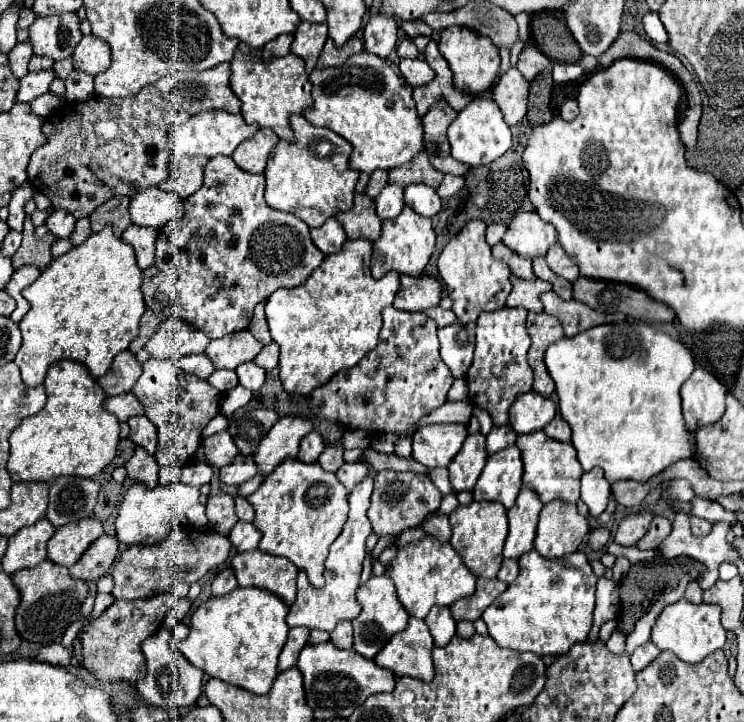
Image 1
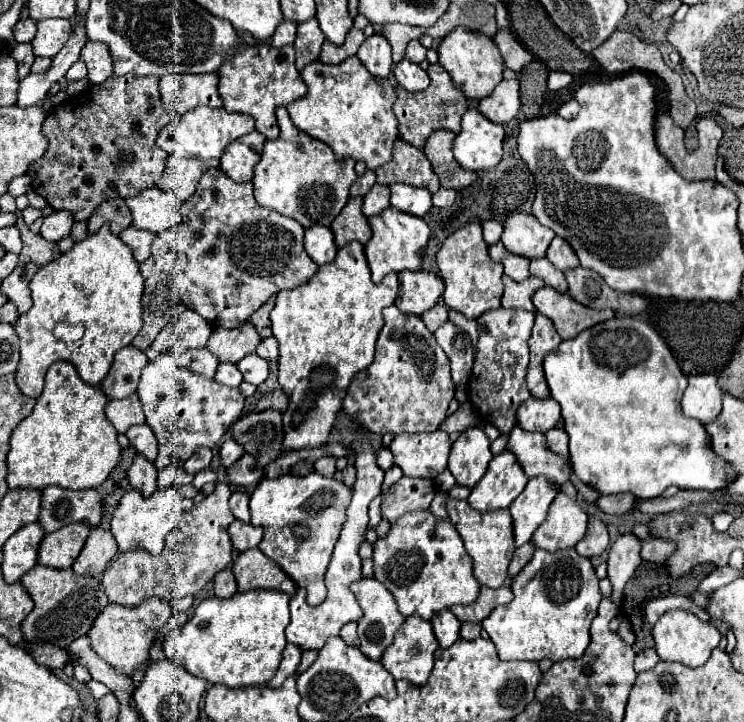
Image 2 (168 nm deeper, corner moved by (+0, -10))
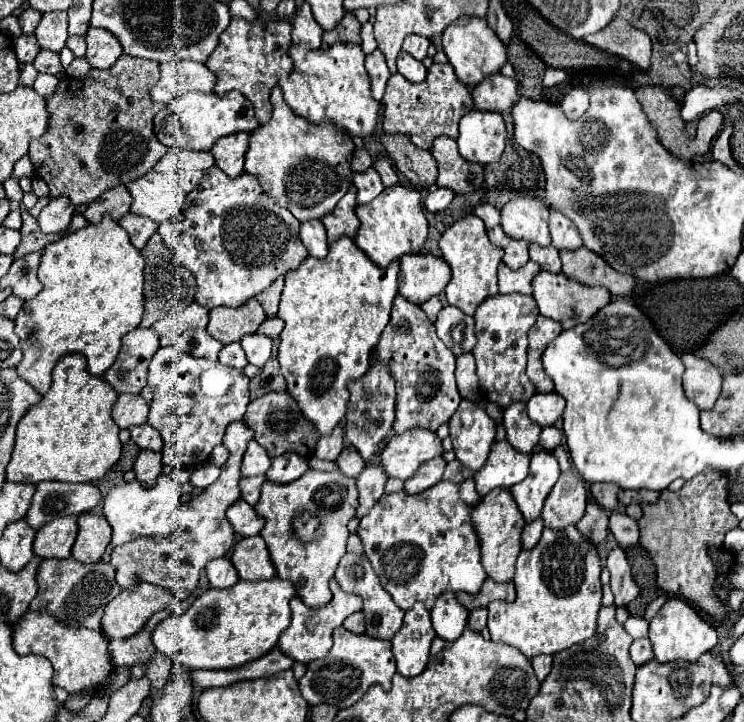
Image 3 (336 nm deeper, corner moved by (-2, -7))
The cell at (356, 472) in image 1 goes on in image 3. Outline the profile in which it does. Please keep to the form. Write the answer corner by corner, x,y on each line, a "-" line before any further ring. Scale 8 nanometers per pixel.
346,446
346,448
340,452
338,460
334,460
334,462
336,462
336,466
338,466
338,470
340,470
342,474
354,476
354,478
356,478
356,476
364,470
364,466
366,466
366,460
362,460
360,454
358,454
358,450
354,450
354,448
350,448
350,446

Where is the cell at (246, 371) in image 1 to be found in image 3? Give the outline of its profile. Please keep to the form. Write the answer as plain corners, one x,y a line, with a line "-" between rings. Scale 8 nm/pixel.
258,332
250,334
250,336
244,336
240,340
244,352
246,352
246,358
250,364
262,368
264,362
270,358
270,350
272,350
272,340
268,336
262,336

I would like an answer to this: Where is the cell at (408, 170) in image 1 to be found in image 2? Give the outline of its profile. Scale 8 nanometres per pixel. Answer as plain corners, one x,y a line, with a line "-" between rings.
402,139
394,143
394,159
380,167
376,171
378,183
392,185
392,183
404,183
404,185
416,185
424,187
430,193
436,193
440,189
438,175
432,171
432,165
422,149
410,147

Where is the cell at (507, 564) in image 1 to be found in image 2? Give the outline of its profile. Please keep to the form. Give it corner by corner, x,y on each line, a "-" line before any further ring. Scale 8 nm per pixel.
526,543
526,545
522,545
522,547
516,549
516,553
514,553
512,561
510,561
510,567
508,567
508,583
510,583
510,581
518,575
518,571
530,561
532,553
534,553
534,545
530,545
530,543

